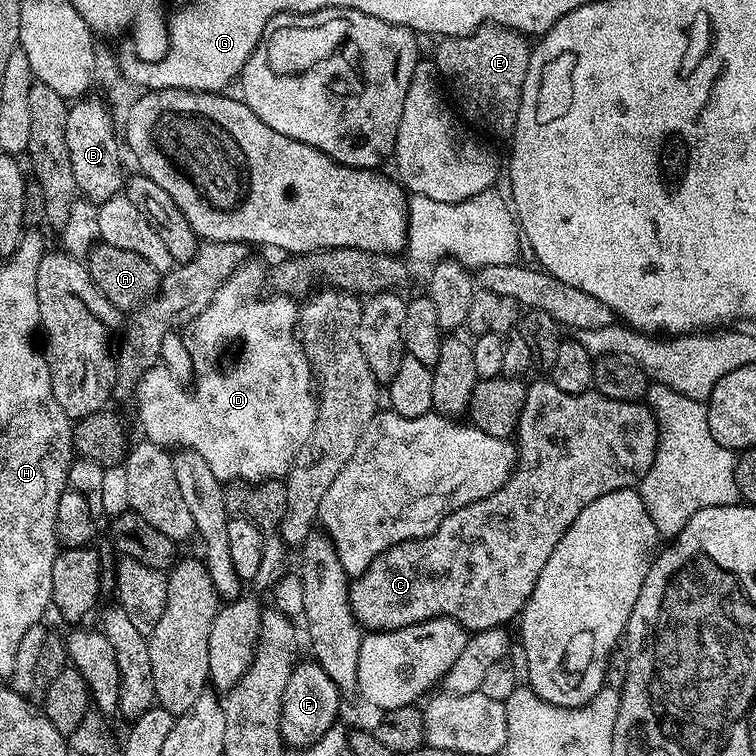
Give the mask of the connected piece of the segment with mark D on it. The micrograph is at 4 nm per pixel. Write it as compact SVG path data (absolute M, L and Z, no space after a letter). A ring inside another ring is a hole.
M245 262L236 268L228 281L220 285L210 306L206 306L206 310L202 310L202 314L194 317L183 329L182 337L193 359L195 372L190 387L176 381L170 370L157 366L142 374L134 389L134 401L140 428L151 443L161 446L176 444L172 446L202 454L214 478L222 482L258 484L287 476L296 459L308 447L315 428L317 390L312 368L297 336L297 301L283 294L260 296L260 287L266 284L266 268L264 272L262 265L252 263ZM235 344L240 347L236 364L223 368L220 359L224 351Z

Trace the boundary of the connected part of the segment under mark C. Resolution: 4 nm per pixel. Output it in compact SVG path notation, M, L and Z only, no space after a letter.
M548 378L536 380L533 384L529 383L526 387L526 400L522 402L522 414L518 418L518 426L514 433L514 443L518 449L516 466L508 475L507 482L494 494L454 510L454 514L445 518L429 536L424 536L421 540L404 540L401 544L387 548L378 559L372 560L367 570L351 581L348 590L348 598L356 623L361 629L374 632L389 632L395 628L405 628L411 624L433 620L439 616L449 616L452 620L457 620L461 626L468 629L469 633L510 625L511 620L513 623L523 612L534 590L534 582L538 582L538 574L542 574L542 566L546 566L550 554L554 554L554 546L562 542L562 534L570 530L574 518L578 518L578 514L582 514L582 510L586 510L586 506L590 506L590 502L594 502L602 494L610 494L614 490L623 488L635 489L640 479L646 474L646 470L650 470L654 462L656 444L660 439L662 439L662 433L656 429L655 415L647 403L634 400L622 402L614 398L606 398L601 392L595 390L582 394L566 394L566 390L558 390L558 386L554 386Z

